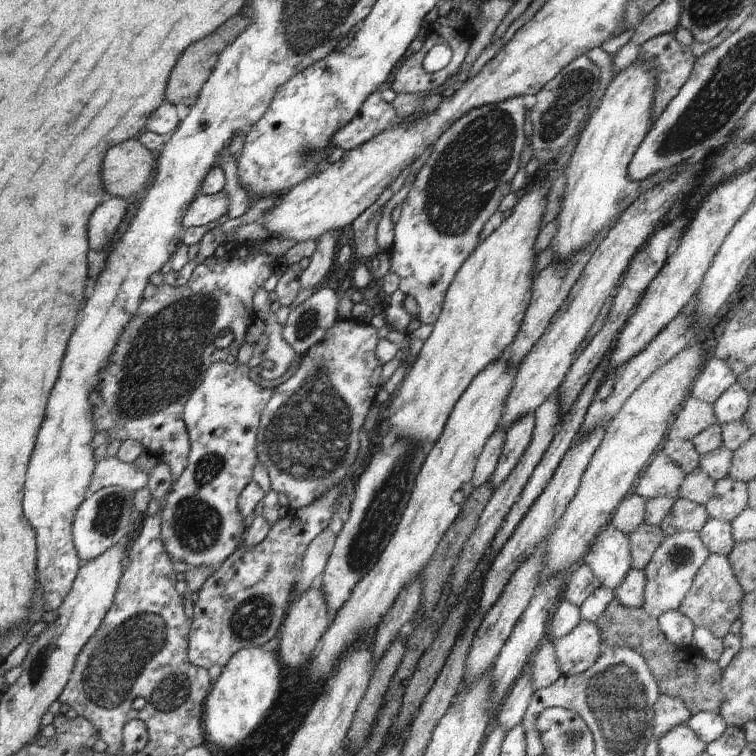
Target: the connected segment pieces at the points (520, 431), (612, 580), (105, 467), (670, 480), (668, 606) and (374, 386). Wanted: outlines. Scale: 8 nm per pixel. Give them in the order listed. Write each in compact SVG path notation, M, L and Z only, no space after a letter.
M530 412L524 418L520 418L518 422L514 422L506 431L504 448L502 448L502 454L500 454L496 470L492 473L490 480L495 488L508 478L508 474L514 470L520 456L528 448L534 432L535 420L534 412Z
M609 524L598 532L590 552L582 564L588 565L601 586L614 591L622 582L631 566L631 548L628 535Z
M106 456L96 463L90 481L90 492L98 492L108 486L120 486L124 490L138 492L146 488L148 477L142 470L134 468L134 462L120 462L116 456Z
M662 452L654 458L652 463L640 476L640 482L635 488L635 493L645 499L674 498L678 488L682 486L686 475L670 457Z
M682 531L664 537L662 544L654 552L652 560L644 568L645 590L642 608L652 618L665 612L678 611L681 602L690 590L700 567L708 560L709 550L700 540L699 532Z
M356 319L336 320L326 336L306 350L298 370L274 389L262 412L256 435L258 461L268 470L271 490L286 494L290 509L310 506L351 471L360 448L360 428L381 389L382 363L376 357L377 329Z

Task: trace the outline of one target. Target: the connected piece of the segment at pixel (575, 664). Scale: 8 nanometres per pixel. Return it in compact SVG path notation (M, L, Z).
M581 619L580 624L564 638L552 638L552 644L560 672L576 676L594 666L604 642L595 623Z

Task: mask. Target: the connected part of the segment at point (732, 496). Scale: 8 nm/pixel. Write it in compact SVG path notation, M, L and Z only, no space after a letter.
M726 477L716 481L714 494L705 504L710 519L731 523L748 507L748 483Z

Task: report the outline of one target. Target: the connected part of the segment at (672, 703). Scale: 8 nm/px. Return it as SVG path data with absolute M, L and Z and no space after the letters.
M659 694L653 707L653 736L656 739L680 724L686 724L686 721L691 717L683 700L668 696L668 694Z

